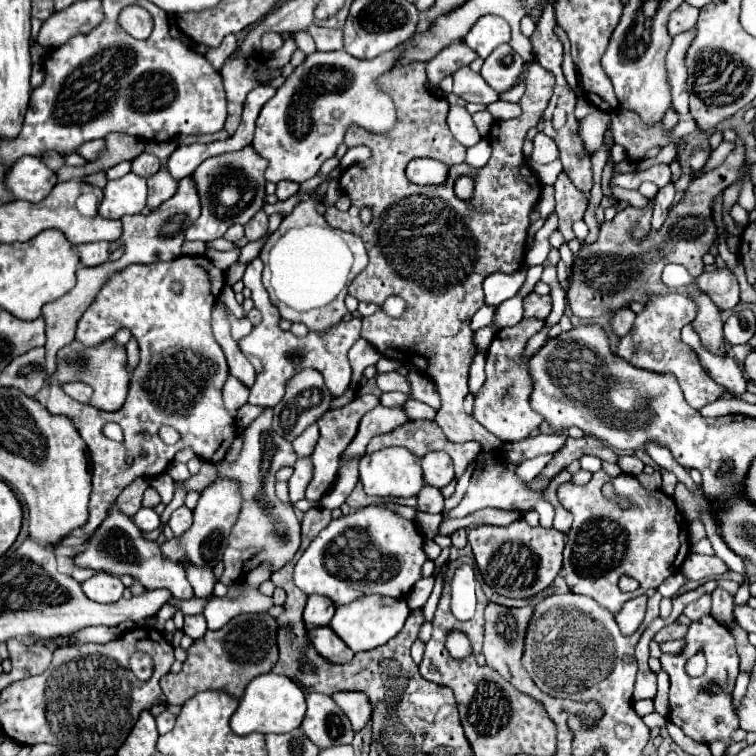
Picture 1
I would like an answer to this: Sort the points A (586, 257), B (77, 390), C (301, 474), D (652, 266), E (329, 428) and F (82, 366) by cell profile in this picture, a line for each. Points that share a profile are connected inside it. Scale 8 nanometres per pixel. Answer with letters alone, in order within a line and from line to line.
A D
B
C
E
F

